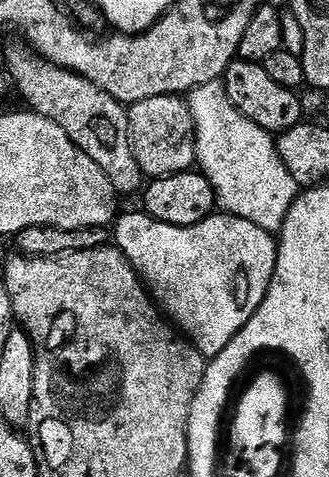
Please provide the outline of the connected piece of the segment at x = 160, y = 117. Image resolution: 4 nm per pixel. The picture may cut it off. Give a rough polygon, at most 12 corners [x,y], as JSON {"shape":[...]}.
{"shape":[[180,95],[128,107],[144,177],[190,171],[195,123]]}

